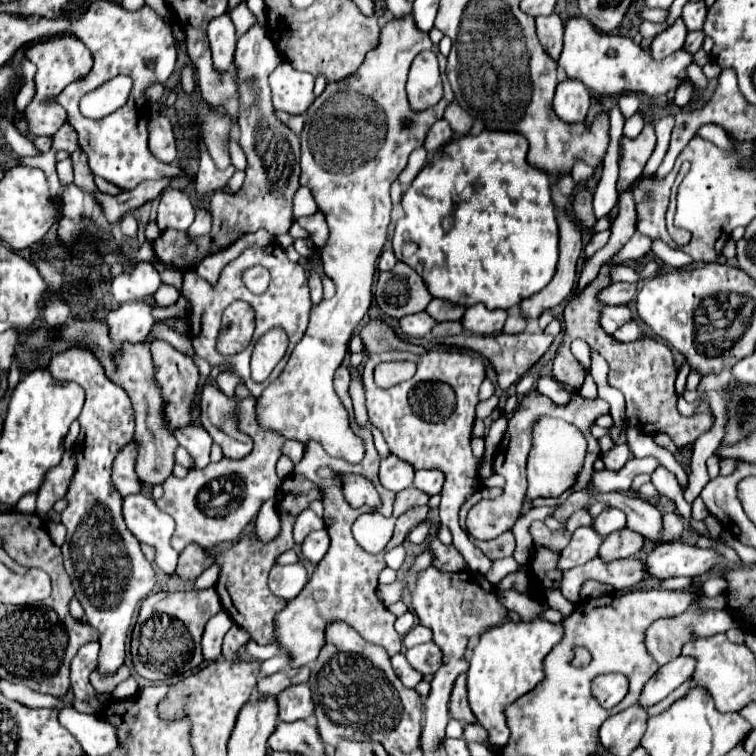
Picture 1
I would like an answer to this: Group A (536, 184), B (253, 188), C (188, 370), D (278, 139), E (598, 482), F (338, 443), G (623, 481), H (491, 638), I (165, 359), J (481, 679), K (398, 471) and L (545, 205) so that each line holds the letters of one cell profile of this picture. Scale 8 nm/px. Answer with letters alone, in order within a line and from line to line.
A L
B D
C I
E G
F
H J
K

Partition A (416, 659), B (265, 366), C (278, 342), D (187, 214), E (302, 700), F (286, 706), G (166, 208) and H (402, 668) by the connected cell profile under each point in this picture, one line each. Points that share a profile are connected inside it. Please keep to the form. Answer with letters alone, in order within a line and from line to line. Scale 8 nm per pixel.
A
B C
D G
E F
H

